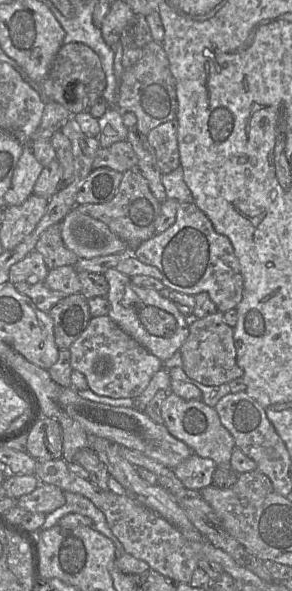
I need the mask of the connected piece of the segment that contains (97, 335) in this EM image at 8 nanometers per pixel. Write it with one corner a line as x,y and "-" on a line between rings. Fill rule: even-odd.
109,315
92,317
86,329
69,348
71,367
82,373
97,395
137,398
148,386
163,362
125,333

